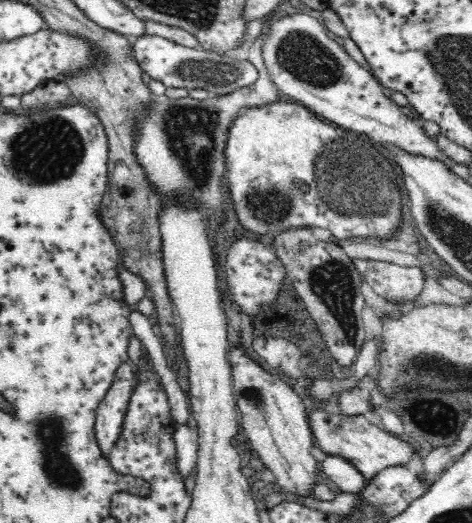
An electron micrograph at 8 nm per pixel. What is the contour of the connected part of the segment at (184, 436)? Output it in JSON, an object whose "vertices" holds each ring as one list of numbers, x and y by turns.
{"vertices":[[176,423,176,430,174,430,174,443,176,443,176,457,178,457,178,469,180,473,184,475,184,480,186,476,191,472,194,472,197,463,197,438,198,438,197,428,192,423,181,424]]}

